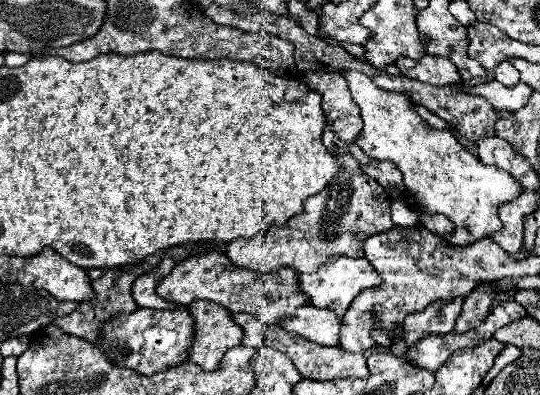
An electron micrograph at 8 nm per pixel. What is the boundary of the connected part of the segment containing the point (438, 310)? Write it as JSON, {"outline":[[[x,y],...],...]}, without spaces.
{"outline":[[[456,298],[450,302],[432,302],[424,312],[414,312],[404,320],[404,342],[406,346],[414,346],[422,336],[428,334],[448,334],[452,332],[452,324],[460,314],[464,298]]]}

